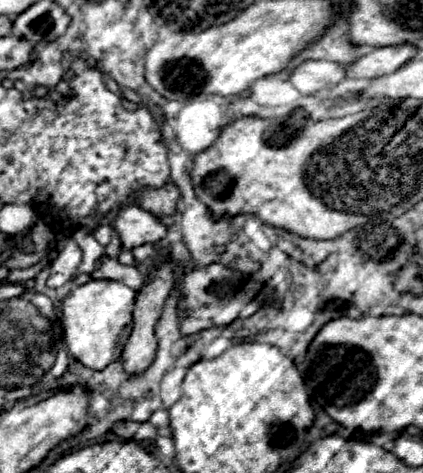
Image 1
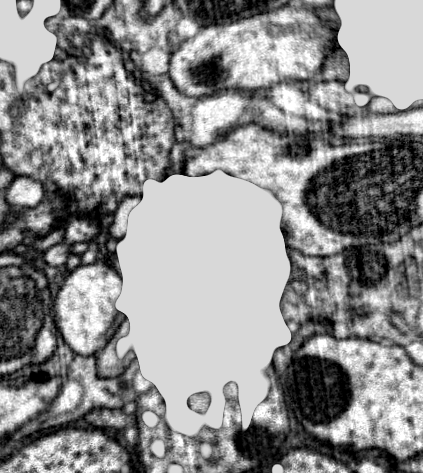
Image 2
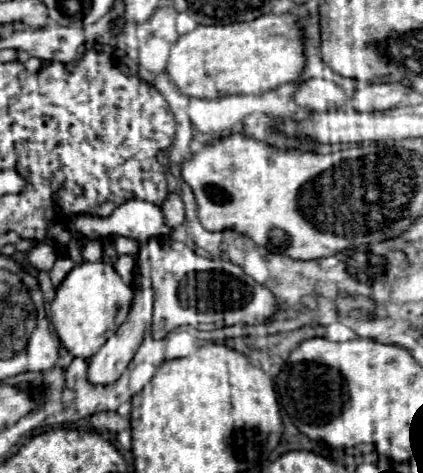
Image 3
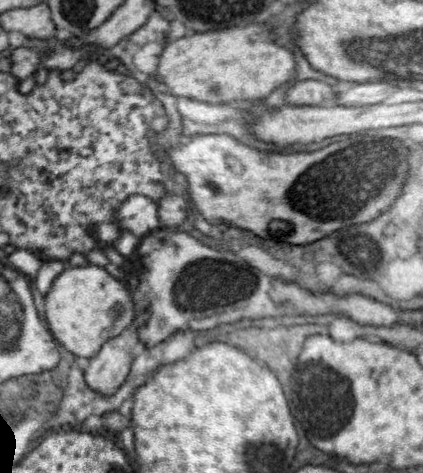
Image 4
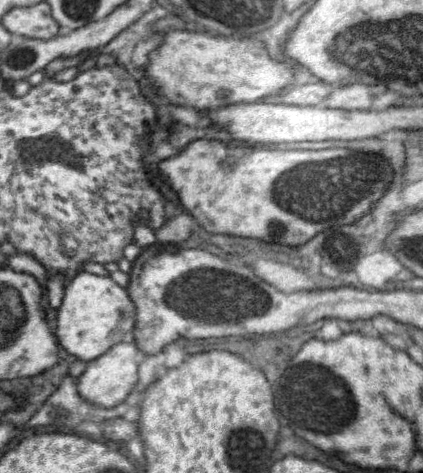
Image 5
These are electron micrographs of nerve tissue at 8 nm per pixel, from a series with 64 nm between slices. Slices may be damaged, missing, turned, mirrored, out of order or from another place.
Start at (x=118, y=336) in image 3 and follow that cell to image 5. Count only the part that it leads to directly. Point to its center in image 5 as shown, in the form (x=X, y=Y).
(x=109, y=378)

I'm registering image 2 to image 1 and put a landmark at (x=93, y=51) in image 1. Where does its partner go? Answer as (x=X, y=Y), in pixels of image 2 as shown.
(x=123, y=38)

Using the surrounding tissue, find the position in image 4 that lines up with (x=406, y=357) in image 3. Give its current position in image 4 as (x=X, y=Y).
(x=410, y=360)

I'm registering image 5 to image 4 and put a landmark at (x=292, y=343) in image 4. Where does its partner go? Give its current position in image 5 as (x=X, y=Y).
(x=291, y=349)

